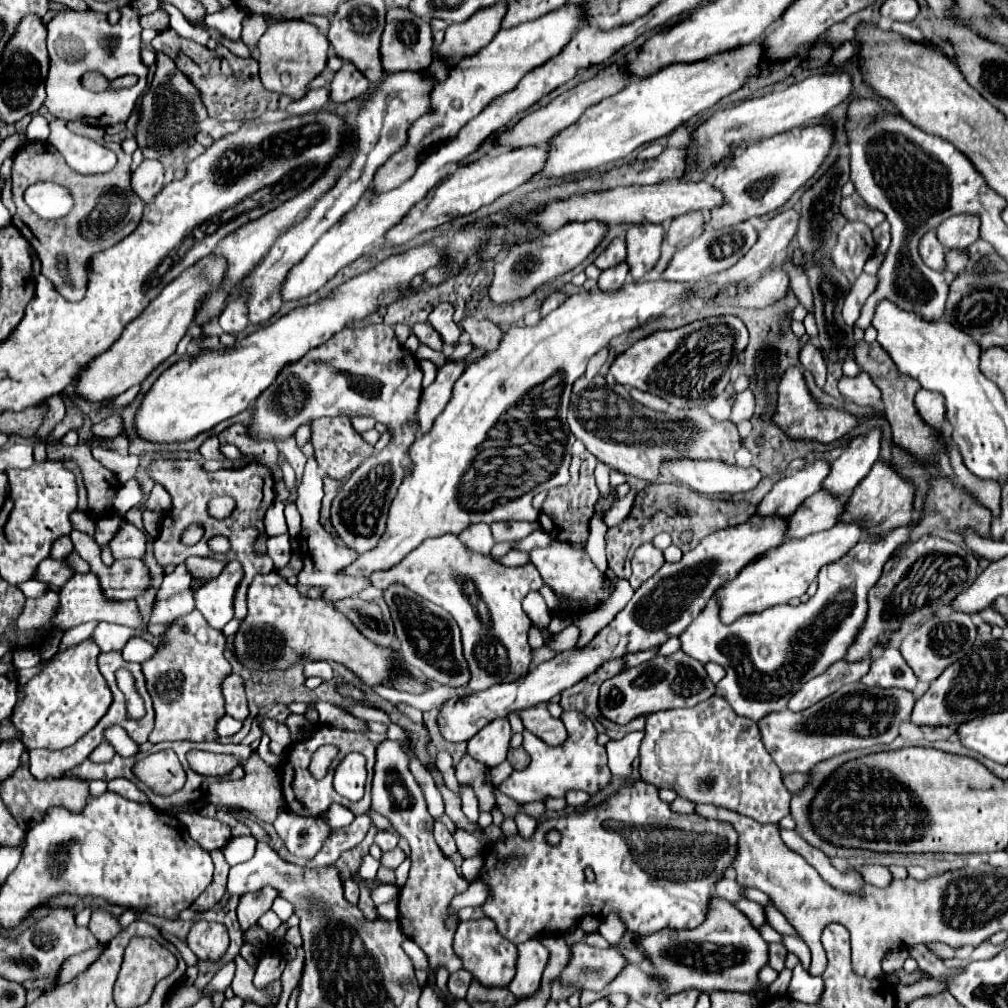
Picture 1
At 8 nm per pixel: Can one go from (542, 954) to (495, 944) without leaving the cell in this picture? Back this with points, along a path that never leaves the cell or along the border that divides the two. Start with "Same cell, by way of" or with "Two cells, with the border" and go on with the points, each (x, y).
Two cells, with the border (509, 988), (509, 985), (513, 982), (513, 979), (516, 977), (517, 972), (517, 961), (519, 960), (517, 946)

